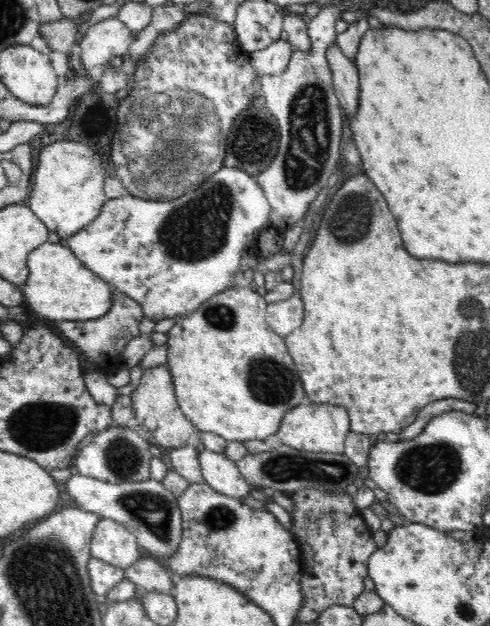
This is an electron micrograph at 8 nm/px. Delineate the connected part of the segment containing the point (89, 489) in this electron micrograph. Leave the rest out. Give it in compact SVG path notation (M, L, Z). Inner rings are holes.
M73 472L68 479L69 494L78 508L126 526L136 536L142 553L162 562L176 551L182 533L182 514L177 498L153 478L138 482L110 483Z

